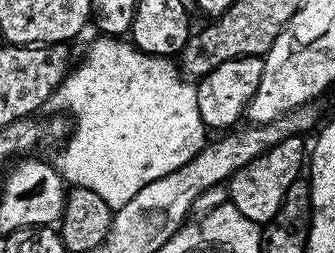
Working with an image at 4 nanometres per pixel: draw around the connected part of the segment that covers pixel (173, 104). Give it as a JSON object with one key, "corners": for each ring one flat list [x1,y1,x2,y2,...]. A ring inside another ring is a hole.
{"corners":[[97,38,93,45,85,52,85,57,81,60,81,65,74,67,66,76,64,82,53,91,51,101,52,107,62,108,63,111,69,112,68,119,71,121,71,131,64,141,63,147,60,149,61,157,55,160,55,167,62,180,69,186,80,186,87,190,95,190,95,194,99,194,99,198,103,198,103,202,112,205,115,198,113,197,113,180,129,180,133,176,133,168,161,168,157,170,172,170,174,168,182,168,182,166,193,159,207,143,207,129,203,118,199,114,199,98,197,97,197,84,192,79,186,78,180,67,170,57,152,56,146,52,140,52,133,47,132,43,126,42,121,38],[124,148,133,148,133,153,126,158,121,151]]}

